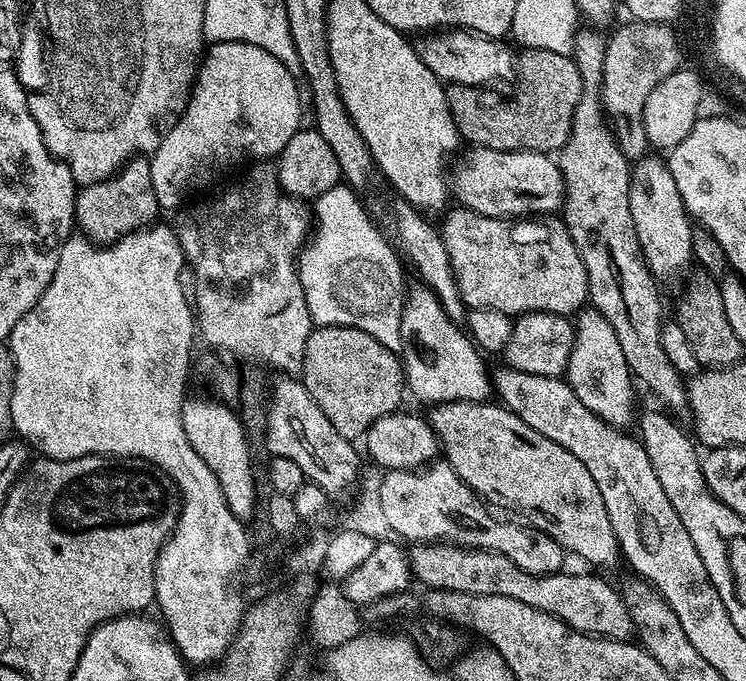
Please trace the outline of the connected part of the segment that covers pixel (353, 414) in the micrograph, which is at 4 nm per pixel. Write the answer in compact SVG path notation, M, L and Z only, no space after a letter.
M346 326L313 327L306 342L302 382L310 398L318 402L318 410L330 418L334 430L351 441L363 437L378 418L397 411L400 399L406 396L399 355L370 338L370 334Z

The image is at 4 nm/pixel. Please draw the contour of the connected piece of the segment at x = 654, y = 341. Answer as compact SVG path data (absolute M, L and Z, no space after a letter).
M577 31L571 54L578 66L578 74L584 79L584 93L574 114L570 138L558 153L560 173L564 176L562 219L588 271L591 307L598 309L602 318L610 322L633 377L639 383L641 380L669 413L677 414L688 408L686 380L674 370L670 358L666 358L662 350L661 289L648 273L634 234L634 218L630 218L630 161L617 147L600 107L605 41L599 40L595 31L586 31Z

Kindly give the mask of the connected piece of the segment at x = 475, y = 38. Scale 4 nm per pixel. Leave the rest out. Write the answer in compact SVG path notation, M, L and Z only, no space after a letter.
M440 30L435 34L423 37L424 45L418 51L422 62L430 66L430 70L445 85L461 84L462 86L496 86L499 80L513 79L514 56L504 45L505 41L491 36L480 36L467 30Z

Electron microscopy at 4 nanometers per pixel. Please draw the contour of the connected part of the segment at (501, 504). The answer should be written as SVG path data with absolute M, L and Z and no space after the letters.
M452 400L449 404L435 405L429 411L432 413L427 413L426 419L431 424L433 431L436 432L443 459L447 460L448 465L456 471L458 478L462 478L462 482L466 482L466 486L470 486L475 490L477 496L491 505L493 509L505 508L506 511L513 512L513 514L508 514L519 518L525 525L535 528L537 532L546 534L550 538L554 538L554 542L558 542L564 547L565 553L577 552L586 563L597 564L600 568L612 568L616 563L621 563L620 543L616 541L614 526L610 526L610 514L606 514L606 502L602 502L602 493L598 490L598 482L594 482L594 478L590 478L590 470L586 470L586 466L582 466L582 462L578 462L578 458L574 458L574 454L570 454L570 450L566 450L562 446L558 446L558 442L538 434L538 430L526 426L526 422L522 422L522 418L518 418L509 408L503 407L496 402L493 402L493 404L488 403L478 400Z

